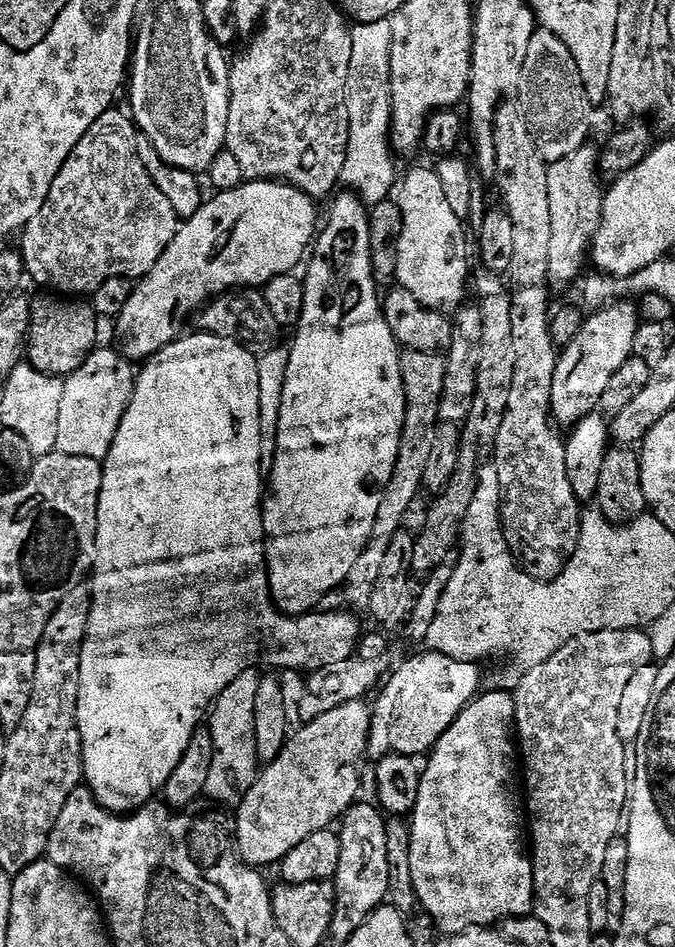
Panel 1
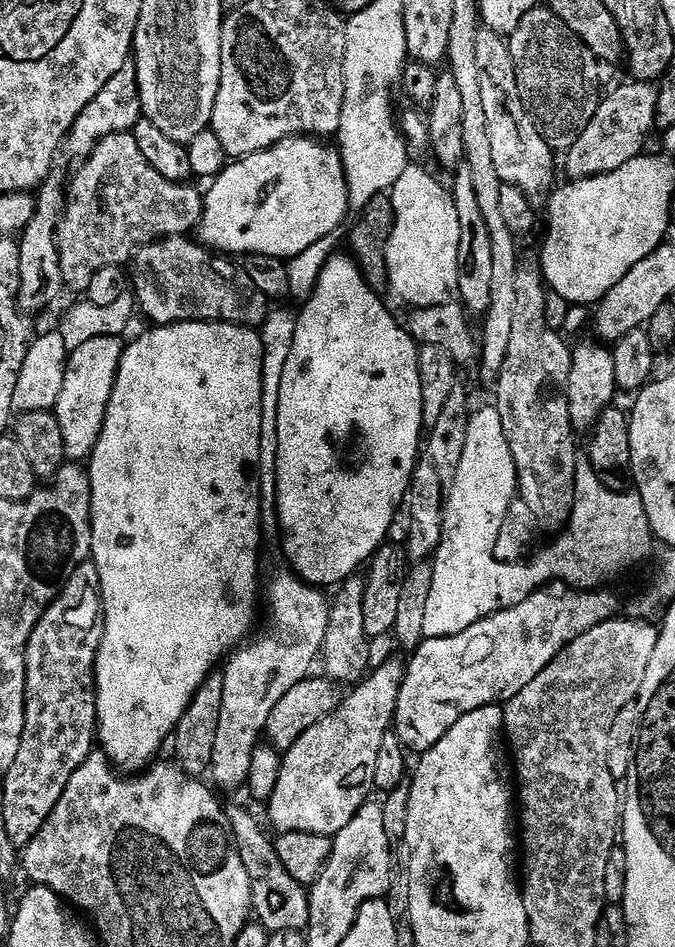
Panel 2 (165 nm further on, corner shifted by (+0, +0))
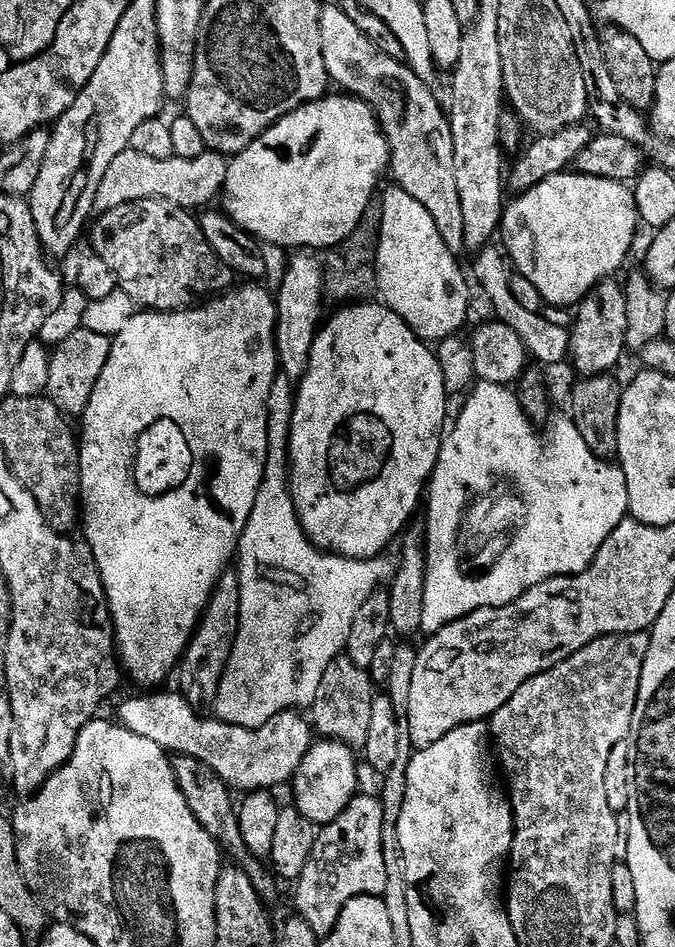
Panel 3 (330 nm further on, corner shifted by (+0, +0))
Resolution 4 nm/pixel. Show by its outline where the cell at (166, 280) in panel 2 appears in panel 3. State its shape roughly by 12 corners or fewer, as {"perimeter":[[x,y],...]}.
{"perimeter":[[165,200],[112,208],[95,255],[137,309],[233,287],[199,219]]}

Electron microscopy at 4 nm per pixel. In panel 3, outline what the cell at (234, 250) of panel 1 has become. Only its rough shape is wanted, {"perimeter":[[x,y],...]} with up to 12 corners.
{"perimeter":[[365,100],[303,104],[231,157],[223,211],[327,250],[390,164]]}

